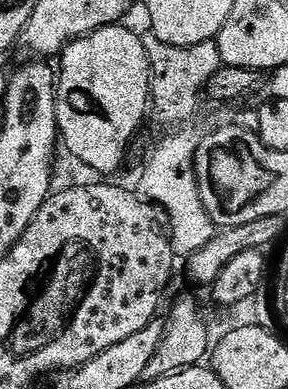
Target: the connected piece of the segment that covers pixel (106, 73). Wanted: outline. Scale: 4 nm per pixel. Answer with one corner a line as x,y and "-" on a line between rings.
100,25
87,35
72,38
58,56
57,86
55,89
55,116
59,126
59,139
75,159
87,167
100,171
100,176
111,174
123,163
127,155
127,142
139,131
147,115
151,98
151,66
145,45
126,25

